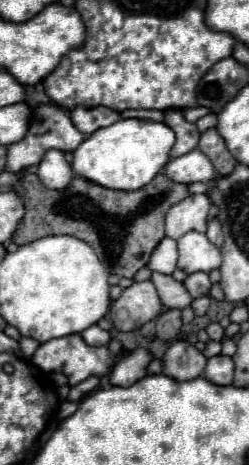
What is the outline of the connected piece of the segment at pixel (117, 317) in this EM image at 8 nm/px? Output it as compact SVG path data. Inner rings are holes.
M133 282L115 302L111 302L109 320L117 330L133 332L139 330L143 324L155 320L161 310L163 304L153 282Z

